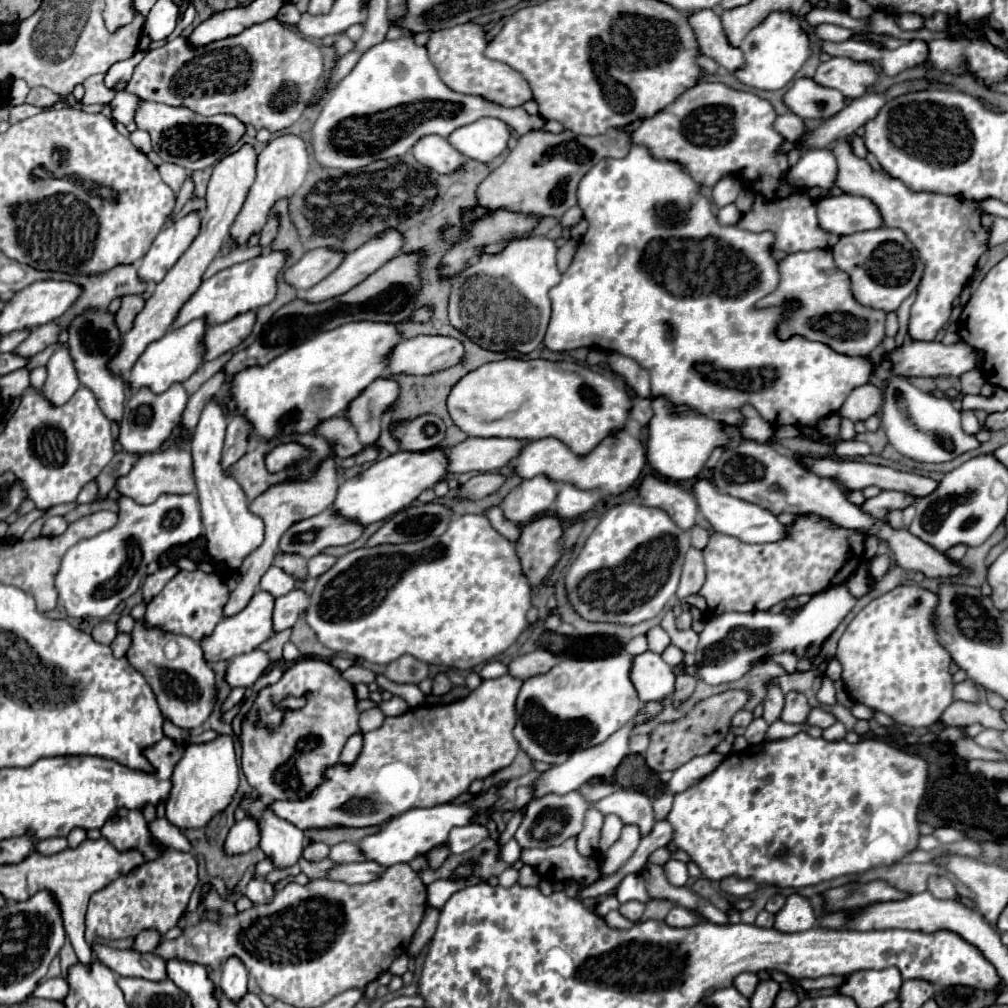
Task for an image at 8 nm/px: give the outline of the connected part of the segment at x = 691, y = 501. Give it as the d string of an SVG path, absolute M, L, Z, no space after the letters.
M645 476L639 494L647 506L665 510L681 530L689 532L697 524L697 500L681 486L667 484L655 476Z

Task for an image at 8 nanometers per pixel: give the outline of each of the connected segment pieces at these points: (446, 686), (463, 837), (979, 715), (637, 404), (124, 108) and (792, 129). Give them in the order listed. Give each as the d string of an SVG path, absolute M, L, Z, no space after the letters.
M437 674L437 678L433 680L433 694L435 694L435 696L443 696L443 694L447 694L449 690L451 690L449 678L447 678L445 674Z
M467 824L467 826L459 826L459 828L453 828L449 832L449 838L447 838L447 844L449 844L449 850L453 854L463 854L463 852L469 852L475 844L479 844L483 838L487 838L489 832L485 826L479 826L479 824Z
M951 702L947 710L941 714L939 722L943 722L945 726L971 726L975 722L981 722L985 728L995 728L995 730L1007 728L999 712L991 708L987 702L979 702L979 704Z
M635 396L635 398L633 398L633 414L631 414L631 418L633 418L633 420L637 420L641 426L647 426L647 424L649 424L649 420L653 418L651 400Z
M117 92L113 102L109 104L111 112L113 112L113 120L127 126L133 120L135 112L139 110L139 104L141 104L139 96L135 96L131 92Z
M793 112L783 114L783 116L777 116L777 120L775 120L773 126L775 126L775 130L783 138L797 138L797 134L801 134L801 130L805 130L803 120L797 114L793 114Z

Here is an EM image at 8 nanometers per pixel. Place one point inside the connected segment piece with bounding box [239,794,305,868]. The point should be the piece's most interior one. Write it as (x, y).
(282, 842)

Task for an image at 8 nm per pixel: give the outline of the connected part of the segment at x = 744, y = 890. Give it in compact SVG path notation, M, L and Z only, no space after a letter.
M725 878L721 880L721 890L731 894L731 896L747 896L751 892L755 892L759 886L755 882L749 880L741 880L741 878Z

